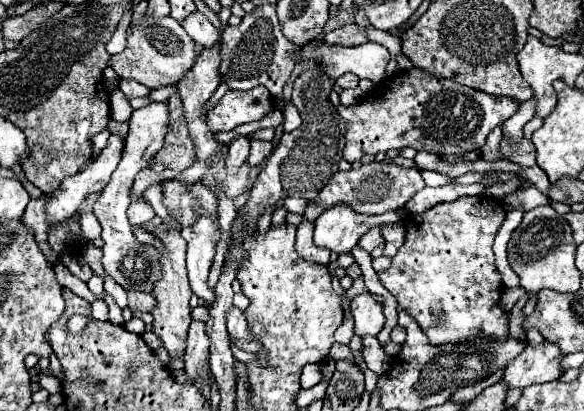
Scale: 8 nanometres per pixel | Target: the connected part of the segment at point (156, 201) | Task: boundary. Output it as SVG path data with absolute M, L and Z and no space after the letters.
M154 184L154 186L150 186L148 190L144 190L144 198L150 202L150 206L154 208L154 212L164 220L166 226L170 226L170 228L174 226L176 230L182 230L182 226L168 216L166 208L164 208L164 204L162 204L162 186L160 186L160 184Z

